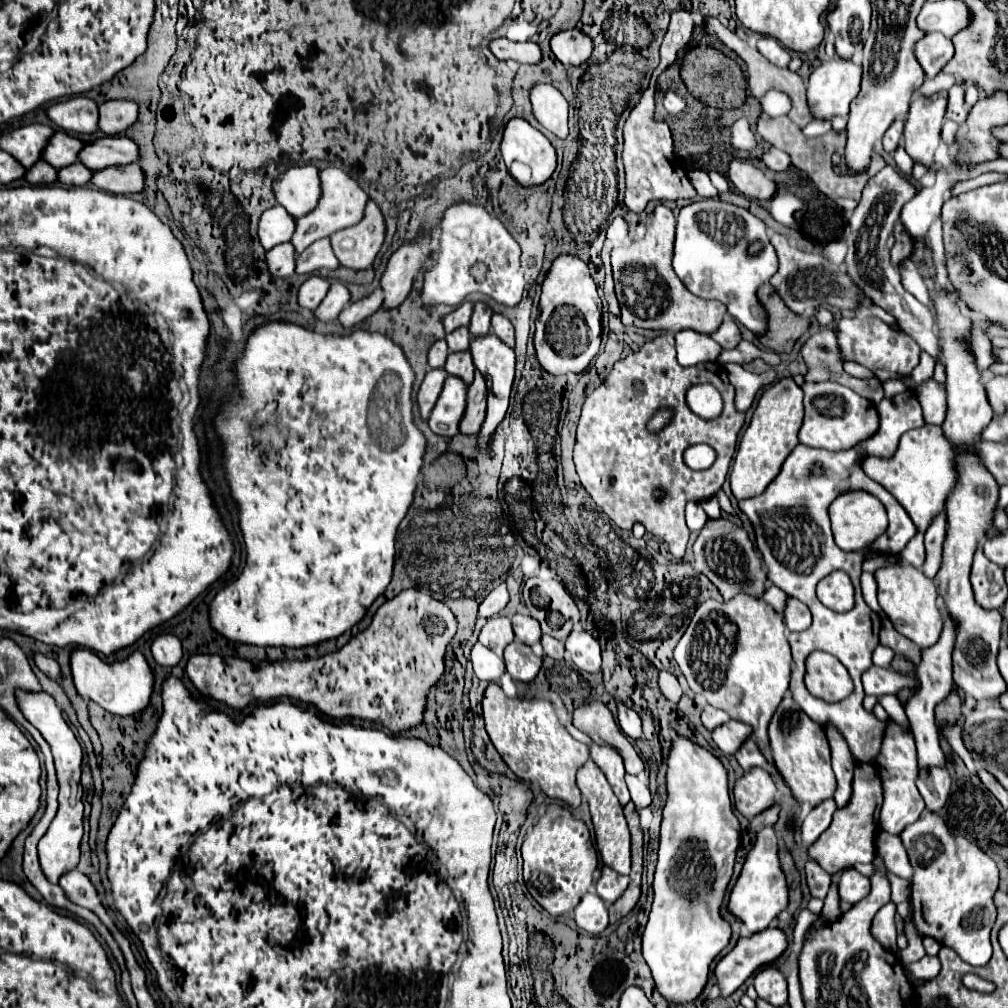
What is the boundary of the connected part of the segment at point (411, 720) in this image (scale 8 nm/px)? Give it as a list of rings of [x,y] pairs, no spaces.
[[[410,588],[400,592],[396,598],[388,600],[386,604],[382,604],[374,614],[370,626],[364,632],[356,634],[338,652],[326,654],[316,660],[264,664],[264,668],[256,668],[256,670],[248,660],[194,654],[186,664],[186,672],[202,694],[222,700],[236,710],[242,710],[252,700],[266,702],[278,696],[292,696],[302,702],[314,704],[322,714],[328,714],[336,720],[346,716],[364,718],[364,720],[380,722],[386,728],[390,728],[390,732],[398,734],[422,722],[422,712],[426,708],[426,694],[444,672],[444,652],[450,640],[454,638],[454,634],[456,634],[456,618],[450,612],[450,608],[444,602],[432,598],[430,594]]]

